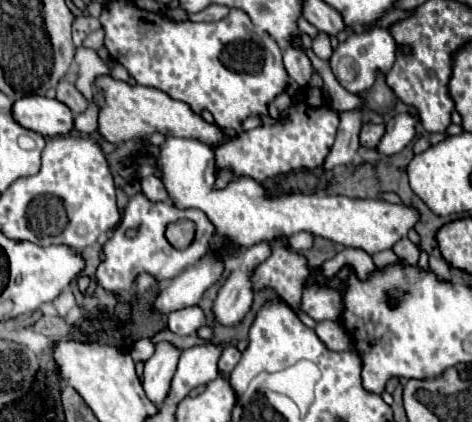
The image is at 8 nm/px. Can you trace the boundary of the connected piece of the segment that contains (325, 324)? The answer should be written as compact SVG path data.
M322 320L322 322L316 324L314 330L316 330L318 338L320 338L330 350L342 352L342 350L348 350L350 344L352 344L352 338L348 336L348 332L344 332L344 328L340 328L340 322Z

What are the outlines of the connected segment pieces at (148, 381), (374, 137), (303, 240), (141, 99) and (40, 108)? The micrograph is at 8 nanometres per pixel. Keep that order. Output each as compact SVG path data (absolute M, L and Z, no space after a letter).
M160 342L156 344L154 356L144 364L144 392L156 406L160 406L170 392L170 382L176 372L178 356L180 350L176 346Z
M366 122L362 132L360 132L360 144L366 146L366 148L374 148L378 144L378 140L384 136L386 132L386 126L384 124L372 124L372 122Z
M298 232L290 238L290 246L296 250L310 250L314 246L314 236L310 232Z
M110 76L96 78L94 82L96 88L96 102L100 106L100 118L98 118L98 128L100 134L108 142L124 142L132 138L144 138L148 134L160 132L164 136L178 136L178 138L194 138L200 140L212 148L226 144L230 140L228 134L222 132L216 124L206 122L200 114L192 112L192 108L180 100L172 100L168 94L148 88L148 86L130 86L126 82L118 82Z
M24 96L12 104L12 118L42 136L68 134L74 128L72 112L66 104L44 96Z

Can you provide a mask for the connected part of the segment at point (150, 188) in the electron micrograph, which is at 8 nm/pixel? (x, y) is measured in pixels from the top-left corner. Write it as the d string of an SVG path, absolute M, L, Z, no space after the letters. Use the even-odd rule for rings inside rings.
M150 174L150 176L146 176L142 180L142 192L154 202L160 202L160 200L166 202L168 200L168 192L166 192L162 180L158 176L154 176L154 174Z

